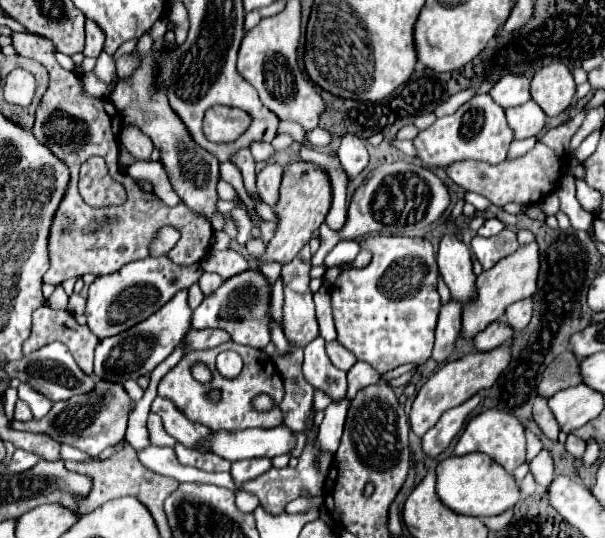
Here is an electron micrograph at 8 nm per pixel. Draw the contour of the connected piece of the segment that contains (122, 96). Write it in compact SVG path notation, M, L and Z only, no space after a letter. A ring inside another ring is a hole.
M149 34L141 36L139 44L137 44L137 52L141 52L145 56L145 68L141 68L141 72L137 72L135 80L129 80L129 84L119 82L113 88L109 100L113 102L113 106L123 116L125 122L139 126L153 140L153 144L161 150L161 162L165 164L171 186L177 192L177 196L181 198L181 202L193 214L211 222L213 216L219 212L217 210L217 200L219 200L217 182L221 178L219 162L191 140L191 136L185 132L185 126L181 124L181 120L177 120L177 116L173 116L173 110L169 108L169 104L165 100L165 92L153 90L153 68L149 64L151 50L153 50L151 36Z

